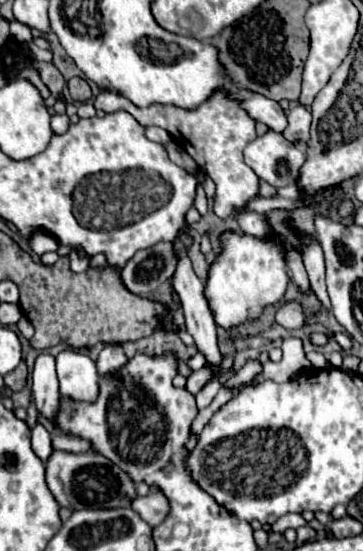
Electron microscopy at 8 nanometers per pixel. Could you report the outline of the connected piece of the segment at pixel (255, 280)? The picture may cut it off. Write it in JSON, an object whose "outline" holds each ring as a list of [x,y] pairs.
{"outline":[[[224,233],[222,247],[224,251],[210,265],[204,293],[214,313],[214,321],[228,329],[232,325],[244,323],[246,319],[256,319],[264,305],[280,301],[288,285],[288,273],[284,251],[278,243],[258,241],[250,235],[238,237],[236,233]]]}

